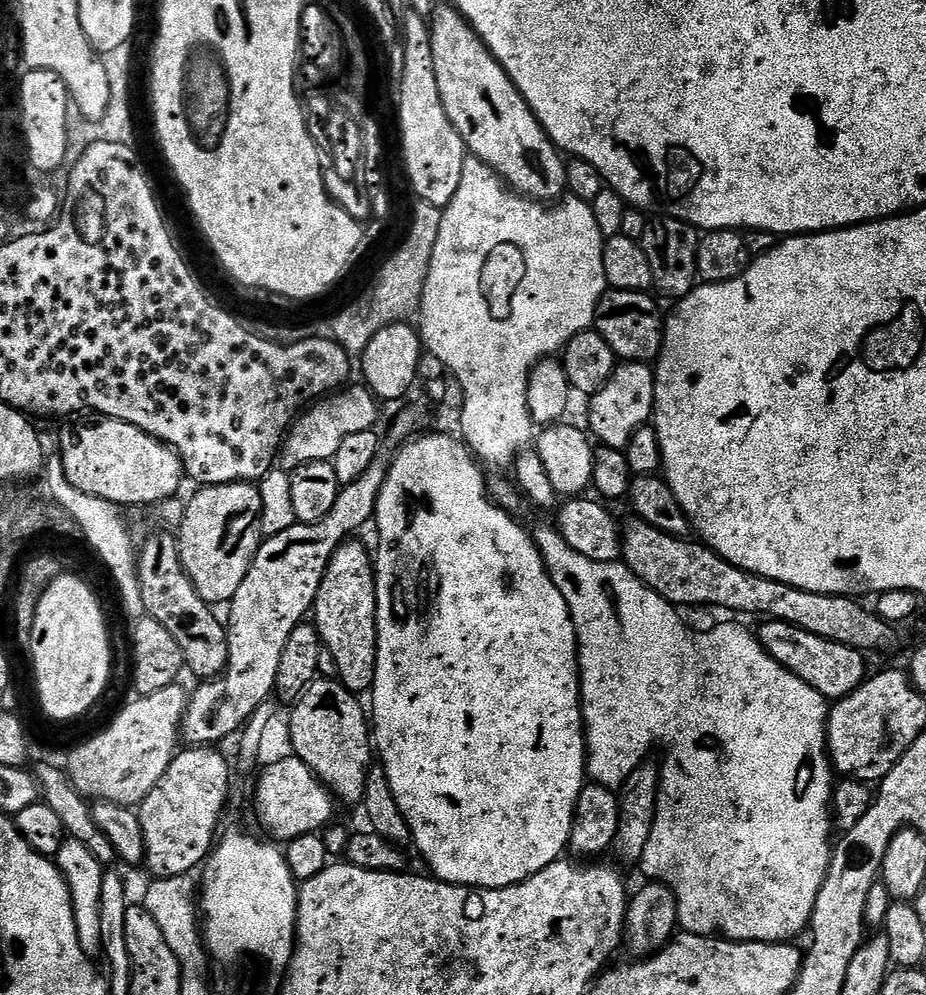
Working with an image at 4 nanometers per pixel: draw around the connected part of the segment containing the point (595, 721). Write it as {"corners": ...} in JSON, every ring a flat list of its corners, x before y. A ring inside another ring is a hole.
{"corners":[[540,524,535,529,531,529,530,535,532,541,540,549,540,556,544,559,544,566,548,569,550,578,554,582,554,586,558,586,558,590,562,590,562,598,566,598,566,606,572,615,574,622,574,630,578,638,578,650,580,651,580,705,584,707,584,742,588,746,588,754,586,757,586,772,595,783,601,784,603,787,608,787,613,790,619,789,621,784,626,782,626,778,630,778,630,774,634,774,634,770,642,763,649,759,648,751,652,748,652,743,661,744,665,748,664,760,660,764,660,793,658,794,658,802,656,803,656,817,654,818,654,830,650,834,650,842,646,842,642,858,638,862,638,868,648,875,647,879,652,882,667,884,678,902,678,924,685,932,693,932,699,936,709,935,713,931,712,928,717,924,719,931,730,940,753,940,754,942,770,942,778,944,781,942,792,942,797,938,796,935,800,931,807,929,812,922,812,911,814,904,818,902,818,892,822,890,822,884,828,873,828,867,832,861,832,850,834,847,834,825,832,823,832,789,834,787,834,769,832,761,828,755,828,713,830,711,829,701,824,699,823,694,818,690,814,690,814,686,810,686,806,682,802,682,802,678,798,678,789,670,780,665,777,660,770,658,768,651,760,645,759,635,755,631,752,632,748,628,743,628,740,624,720,624,717,628,712,628,709,632,691,632,684,625,684,620,679,616,677,605,672,604,666,598,659,596,652,588,648,588,641,580,628,569,627,564,611,560,610,562,594,562,594,558,586,558,586,554,578,554,578,550,574,550,574,546,570,546,566,542,566,538,561,536,555,527,552,528,548,524]]}

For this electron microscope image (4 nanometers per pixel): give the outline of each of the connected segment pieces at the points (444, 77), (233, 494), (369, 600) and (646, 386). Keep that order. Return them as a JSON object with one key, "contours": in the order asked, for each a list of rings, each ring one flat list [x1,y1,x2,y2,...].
{"contours":[[[441,3,430,17,432,44,434,54,434,73,438,78,438,94,442,98,442,106,458,134,462,138,465,149,476,156,486,166,490,166,501,176,507,187,517,191,529,200,537,202,556,202,565,195,566,182,565,157,559,148,552,143,540,119,536,117,524,100,518,86,510,78,510,74,494,58,479,34,474,31,468,19,451,3]],[[255,483,210,484,196,491,200,492,194,493,192,501,185,503,184,516,178,525,182,566,194,582,194,590,198,590,205,602,213,606,227,605,234,598,234,594,238,594,238,586,242,586,242,578,246,578,262,543,262,494]],[[349,538,340,545,340,548,330,558,326,574,322,578,322,586,318,586,318,594,316,595,316,603,314,605,314,623,320,640,323,642,327,655,332,655,332,664,336,667,335,675,338,677,340,683,347,686,352,692,357,694,371,693,372,683,374,682,374,674,376,673,376,643,378,642,378,634,376,633,376,569,374,567,374,556,364,544,359,544,359,539]],[[639,360,617,363,614,374,602,390,587,401,588,424,591,435,605,448,627,449,633,434,653,419,656,374,653,365]]]}

